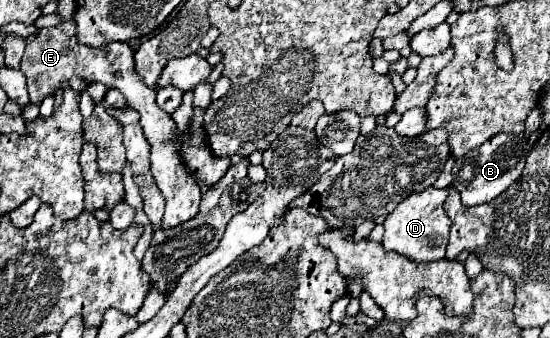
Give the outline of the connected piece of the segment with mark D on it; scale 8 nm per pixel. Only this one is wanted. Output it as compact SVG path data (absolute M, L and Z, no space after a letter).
M432 186L420 194L410 194L408 198L404 198L384 220L382 246L386 250L404 254L416 262L442 260L448 244L448 232L450 232L450 218L442 208L446 196L448 190L438 190Z

